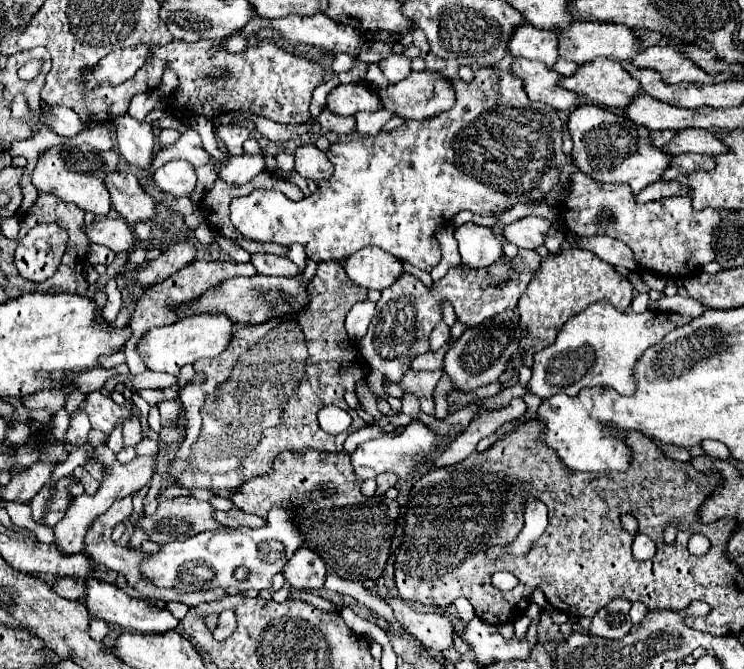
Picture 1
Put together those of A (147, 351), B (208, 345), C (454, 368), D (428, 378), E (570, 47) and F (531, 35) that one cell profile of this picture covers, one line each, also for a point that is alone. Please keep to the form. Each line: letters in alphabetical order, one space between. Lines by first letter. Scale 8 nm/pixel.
A B
C
D
E
F

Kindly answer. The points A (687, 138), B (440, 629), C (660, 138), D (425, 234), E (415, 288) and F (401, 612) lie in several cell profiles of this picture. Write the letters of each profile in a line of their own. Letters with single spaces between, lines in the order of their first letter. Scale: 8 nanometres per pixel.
A
B F
C
D
E

